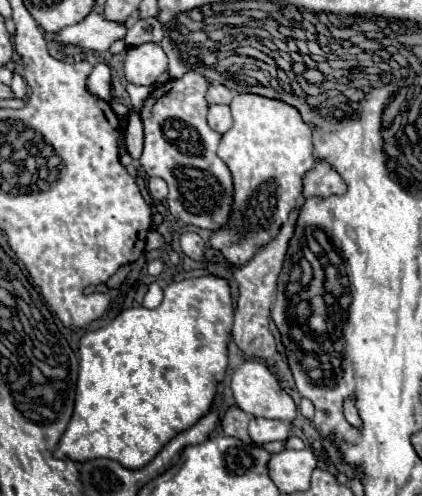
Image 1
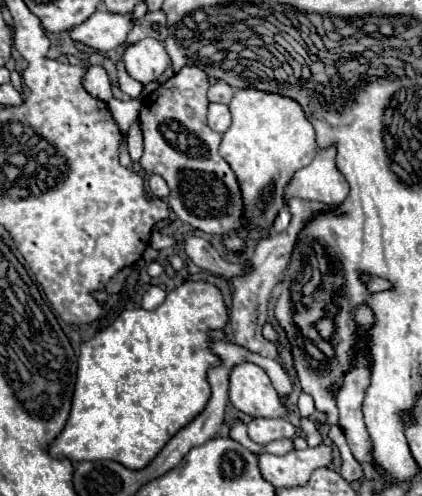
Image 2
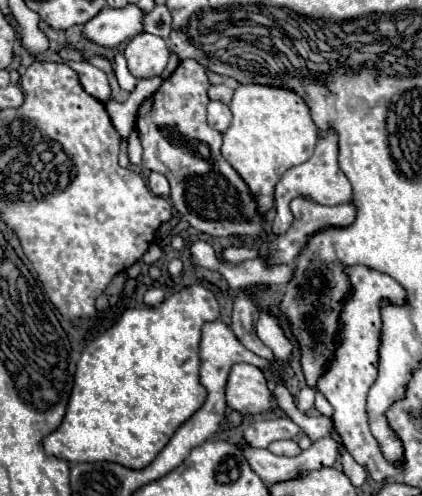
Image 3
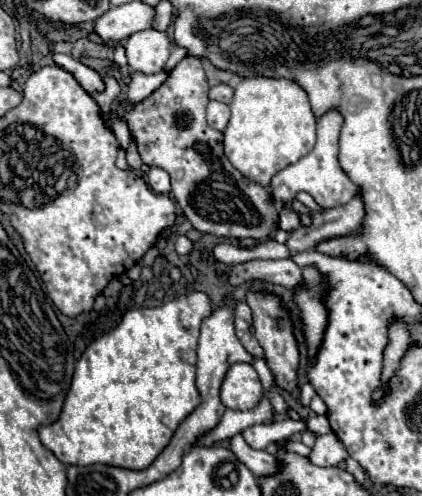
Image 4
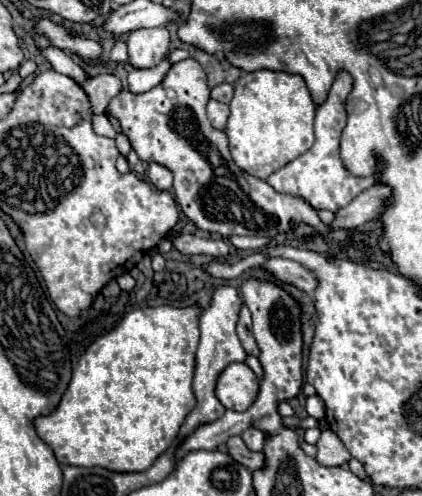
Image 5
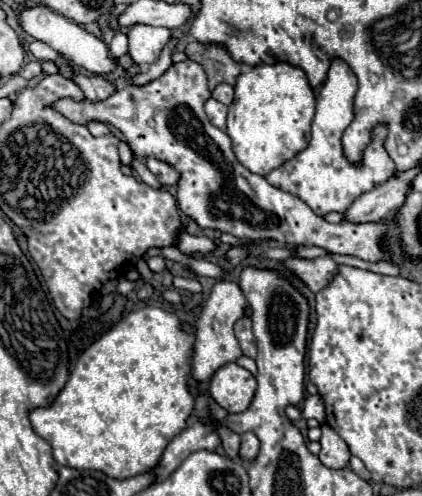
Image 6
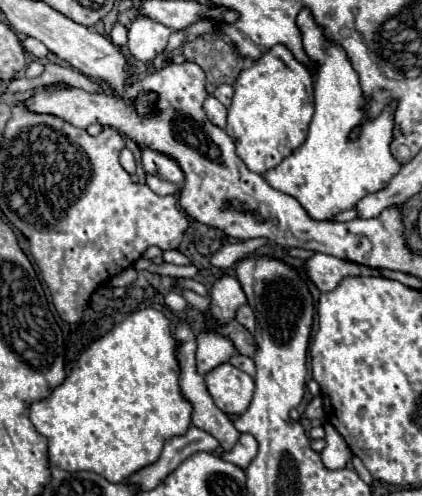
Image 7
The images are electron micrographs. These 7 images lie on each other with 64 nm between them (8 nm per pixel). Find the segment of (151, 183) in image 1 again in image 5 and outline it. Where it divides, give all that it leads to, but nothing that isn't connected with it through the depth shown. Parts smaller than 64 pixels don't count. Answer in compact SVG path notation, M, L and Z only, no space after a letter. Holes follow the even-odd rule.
M156 162L148 164L148 178L158 190L170 190L172 182L174 182L172 172L168 168L164 168L162 164L156 164Z

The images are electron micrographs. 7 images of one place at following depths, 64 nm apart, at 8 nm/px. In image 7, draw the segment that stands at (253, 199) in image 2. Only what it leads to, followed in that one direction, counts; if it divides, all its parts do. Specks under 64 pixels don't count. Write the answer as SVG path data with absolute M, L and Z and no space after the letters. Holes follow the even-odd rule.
M276 44L264 56L260 56L250 68L240 72L234 84L232 106L228 108L226 132L234 140L236 152L244 160L244 164L252 172L262 174L278 166L282 158L286 158L294 148L298 148L306 140L312 114L314 114L314 78L310 70L304 64L300 64L284 44Z

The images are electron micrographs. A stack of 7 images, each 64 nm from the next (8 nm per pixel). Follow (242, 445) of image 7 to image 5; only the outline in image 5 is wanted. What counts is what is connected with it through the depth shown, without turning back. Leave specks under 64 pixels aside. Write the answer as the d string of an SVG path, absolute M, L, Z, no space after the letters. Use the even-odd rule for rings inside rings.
M248 428L248 430L242 434L244 444L246 444L252 452L260 452L260 450L262 450L264 438L266 438L266 434L260 432L260 430L256 430L256 428Z

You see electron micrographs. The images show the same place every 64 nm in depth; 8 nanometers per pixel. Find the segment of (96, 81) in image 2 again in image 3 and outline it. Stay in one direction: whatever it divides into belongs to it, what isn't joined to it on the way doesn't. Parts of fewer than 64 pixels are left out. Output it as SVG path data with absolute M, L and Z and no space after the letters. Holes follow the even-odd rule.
M66 62L70 68L76 70L76 74L80 76L80 84L84 86L84 90L94 96L96 100L108 100L110 98L110 84L108 78L102 70L94 68L88 62Z

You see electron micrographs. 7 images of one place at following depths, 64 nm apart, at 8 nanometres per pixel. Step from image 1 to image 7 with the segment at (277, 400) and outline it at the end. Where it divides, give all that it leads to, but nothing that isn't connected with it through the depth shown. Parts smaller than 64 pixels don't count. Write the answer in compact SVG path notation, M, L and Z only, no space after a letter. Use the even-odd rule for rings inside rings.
M224 362L210 370L204 380L214 404L222 412L228 416L246 412L254 394L254 380L246 372Z

